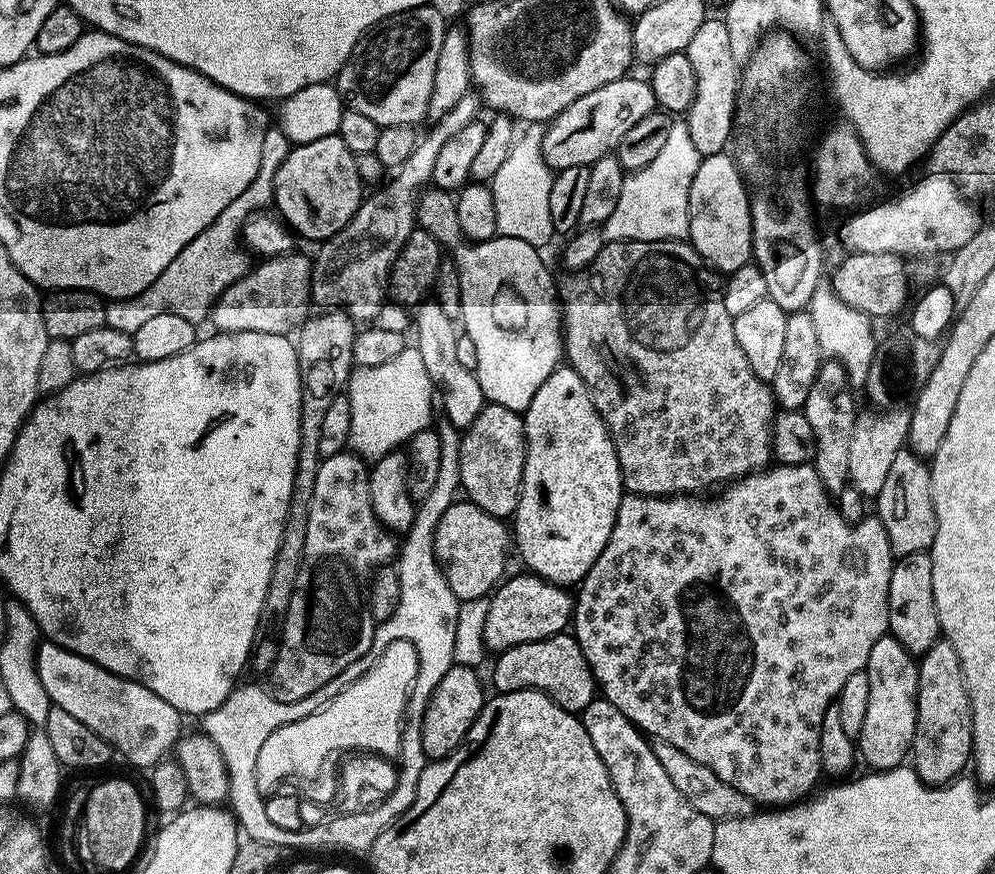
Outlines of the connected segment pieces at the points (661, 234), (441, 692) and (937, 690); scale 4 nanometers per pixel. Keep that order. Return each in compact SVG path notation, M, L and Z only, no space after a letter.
M685 121L671 123L668 129L666 142L662 150L658 150L651 157L652 160L645 168L640 168L636 173L629 175L620 187L615 197L616 205L608 216L608 221L602 224L603 233L612 233L612 241L640 240L642 243L655 245L658 240L676 240L682 236L682 226L686 226L692 211L692 195L694 178L702 157L700 151L690 139L689 128Z
M454 663L432 692L422 718L422 750L429 761L449 756L464 740L474 718L484 708L486 693L480 685L477 669Z
M947 642L937 643L919 657L920 685L916 695L916 733L912 739L910 764L917 776L926 784L939 786L955 780L964 767L969 767L972 754L972 704L964 685L964 671L954 646Z

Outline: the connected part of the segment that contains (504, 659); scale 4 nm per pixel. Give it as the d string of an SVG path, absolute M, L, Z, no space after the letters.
M561 634L538 642L522 642L522 646L499 653L495 660L492 680L496 683L497 693L533 688L535 692L545 692L568 712L577 714L583 713L584 708L597 699L598 685L592 676L592 667L586 662L575 635Z

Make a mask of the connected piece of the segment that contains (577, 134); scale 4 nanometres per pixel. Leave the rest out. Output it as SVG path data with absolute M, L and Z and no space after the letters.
M625 74L621 80L606 82L606 86L598 86L598 90L590 90L590 94L570 102L566 110L557 114L545 127L541 153L552 170L597 164L603 156L616 150L612 148L620 143L623 145L632 127L657 108L651 83L647 79L631 80L631 75Z

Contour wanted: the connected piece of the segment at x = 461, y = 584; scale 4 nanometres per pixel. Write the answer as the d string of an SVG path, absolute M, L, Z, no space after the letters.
M460 498L438 519L432 552L445 582L460 602L485 599L497 587L492 581L492 522L496 518L471 500Z

